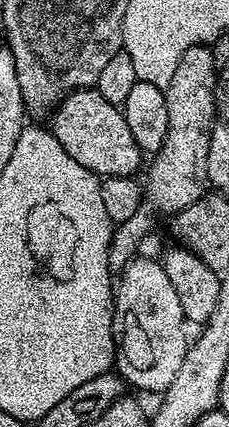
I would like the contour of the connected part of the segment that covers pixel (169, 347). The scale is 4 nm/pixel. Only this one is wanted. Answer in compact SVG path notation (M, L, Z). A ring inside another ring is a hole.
M138 255L120 270L119 280L115 285L113 298L113 340L115 342L115 369L130 386L146 389L149 393L164 394L167 387L175 379L179 367L185 358L187 340L185 341L187 322L183 315L183 307L179 307L179 295L175 295L175 287L171 287L171 279L167 279L167 271L160 260L152 261L149 257Z

